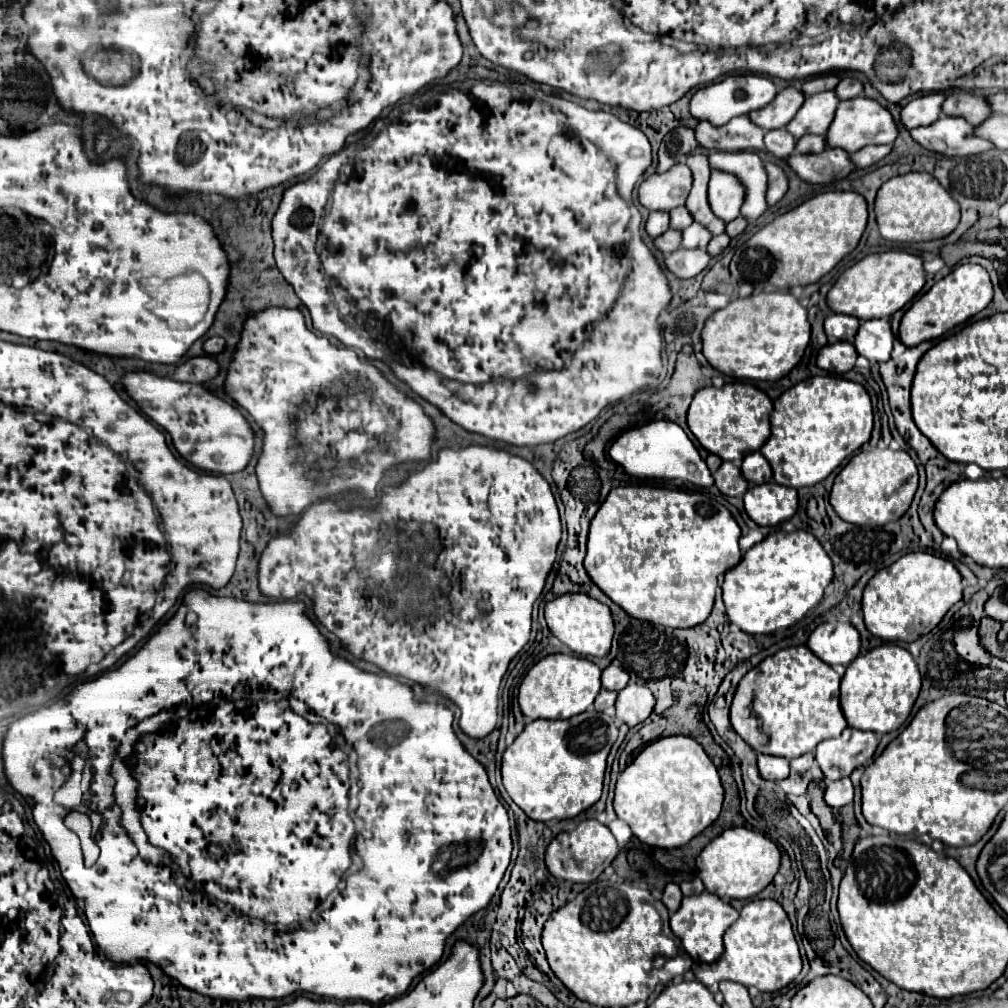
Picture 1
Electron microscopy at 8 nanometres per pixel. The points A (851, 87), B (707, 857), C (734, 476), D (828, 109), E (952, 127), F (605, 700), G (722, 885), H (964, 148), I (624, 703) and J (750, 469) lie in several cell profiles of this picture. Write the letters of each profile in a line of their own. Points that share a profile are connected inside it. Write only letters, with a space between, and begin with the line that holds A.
A
B G
C
D
E H
F
I
J

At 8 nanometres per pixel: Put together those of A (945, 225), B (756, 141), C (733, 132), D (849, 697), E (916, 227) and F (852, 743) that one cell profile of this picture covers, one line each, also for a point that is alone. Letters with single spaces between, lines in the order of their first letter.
A E
B C
D
F

